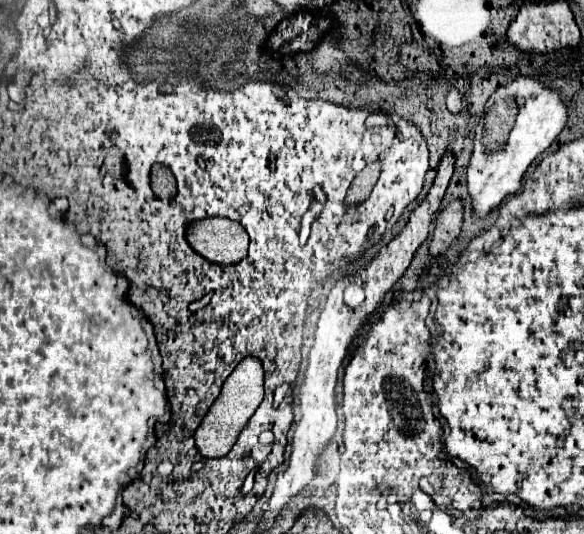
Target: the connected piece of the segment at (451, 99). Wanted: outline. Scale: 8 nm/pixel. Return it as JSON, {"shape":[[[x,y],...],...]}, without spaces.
{"shape":[[[450,87],[448,95],[446,95],[446,107],[448,107],[454,115],[462,111],[462,95],[460,95],[460,91],[458,91],[456,87]]]}

